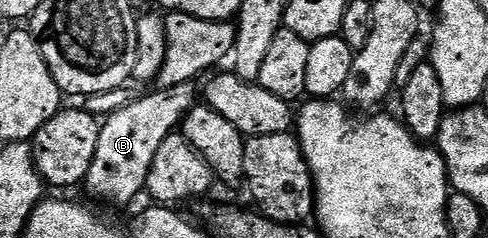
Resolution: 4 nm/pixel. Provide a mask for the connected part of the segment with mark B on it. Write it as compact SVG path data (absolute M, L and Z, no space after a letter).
M195 82L177 84L173 88L155 88L152 94L136 97L102 119L97 156L93 156L93 168L89 168L85 183L85 189L97 201L107 201L111 206L127 206L139 193L142 195L146 191L153 156L157 156L157 148L165 144L169 135L180 129L187 113L197 104L195 88Z

